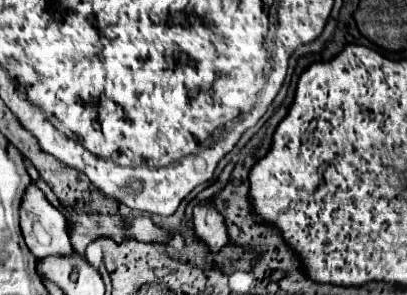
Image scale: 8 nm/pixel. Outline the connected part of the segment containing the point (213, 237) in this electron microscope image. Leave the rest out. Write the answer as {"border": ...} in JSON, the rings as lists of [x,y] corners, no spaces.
{"border":[[[207,202],[195,206],[193,224],[195,224],[197,236],[209,246],[211,252],[221,250],[229,242],[227,228],[225,228],[225,218],[217,212],[217,208],[209,206]]]}

